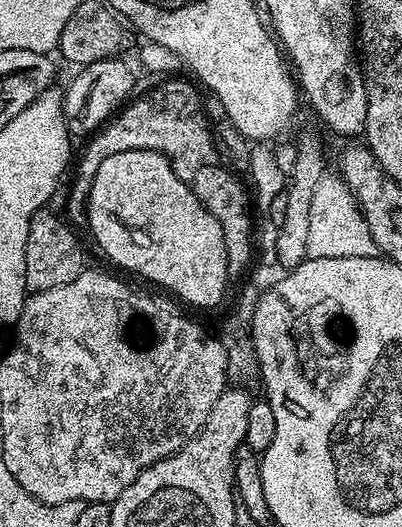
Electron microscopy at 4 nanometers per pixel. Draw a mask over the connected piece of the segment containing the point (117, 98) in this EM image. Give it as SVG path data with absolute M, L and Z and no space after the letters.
M105 58L83 65L77 71L80 73L69 82L68 88L63 89L64 121L73 137L91 137L93 133L103 128L113 116L117 115L125 101L133 95L133 93L131 94L132 87L134 89L137 87L137 77L135 75L132 77L131 66L120 59Z

